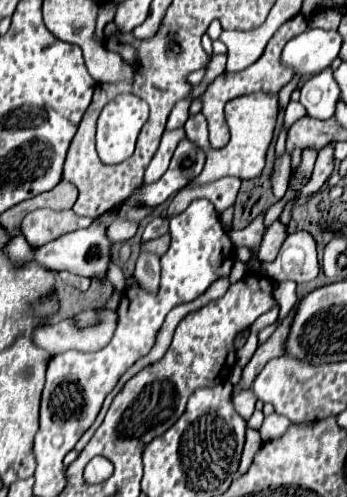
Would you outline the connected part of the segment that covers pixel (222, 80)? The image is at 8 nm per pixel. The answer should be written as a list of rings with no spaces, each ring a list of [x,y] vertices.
[[[293,17],[291,21],[283,23],[283,25],[279,27],[279,31],[269,39],[269,43],[267,43],[263,55],[259,57],[259,61],[255,61],[249,69],[243,69],[243,71],[239,71],[239,73],[223,73],[223,75],[219,75],[213,83],[207,85],[205,93],[199,95],[199,101],[203,103],[203,115],[205,115],[207,123],[209,123],[209,141],[211,141],[213,147],[223,147],[223,145],[227,145],[227,141],[229,141],[229,129],[227,129],[227,123],[225,123],[225,117],[223,117],[223,105],[225,105],[229,99],[239,97],[239,95],[247,95],[247,93],[259,93],[259,91],[275,95],[275,93],[279,93],[281,87],[285,87],[285,85],[293,79],[291,69],[285,69],[285,67],[279,63],[279,57],[281,57],[283,45],[285,45],[289,39],[293,39],[295,35],[303,33],[303,29],[307,29],[307,19],[305,19],[305,17]]]

